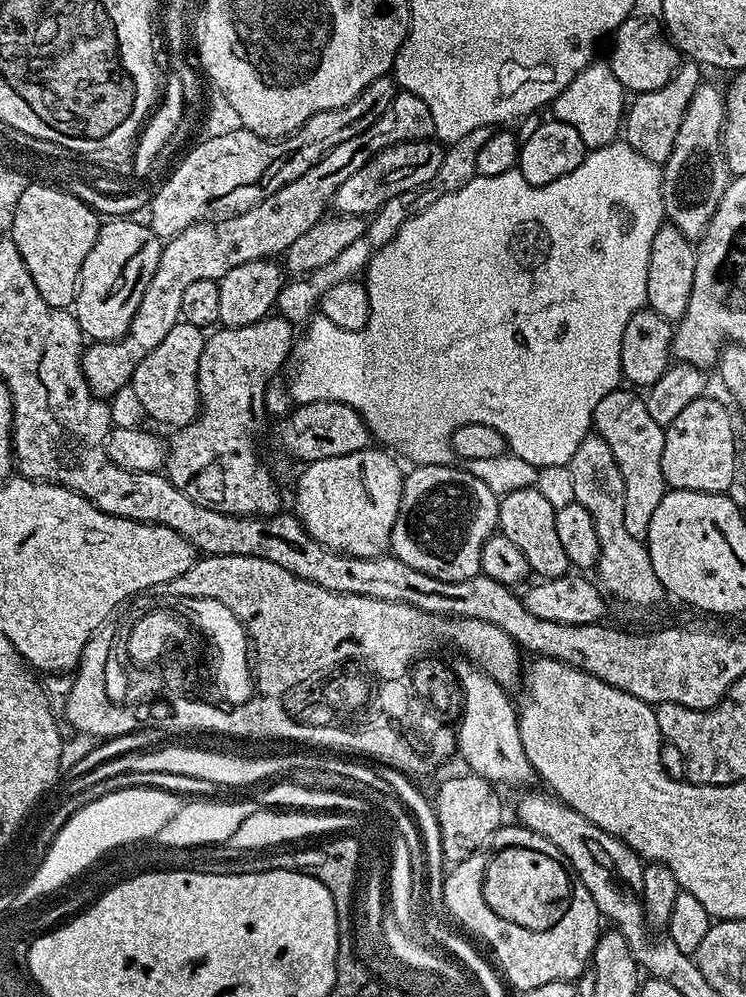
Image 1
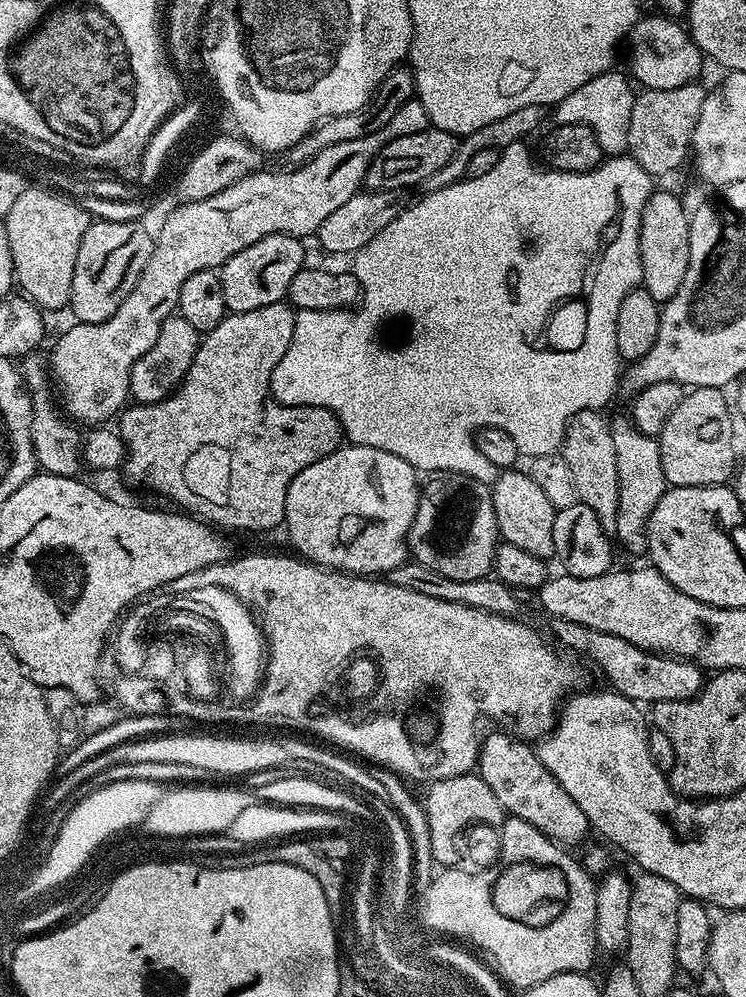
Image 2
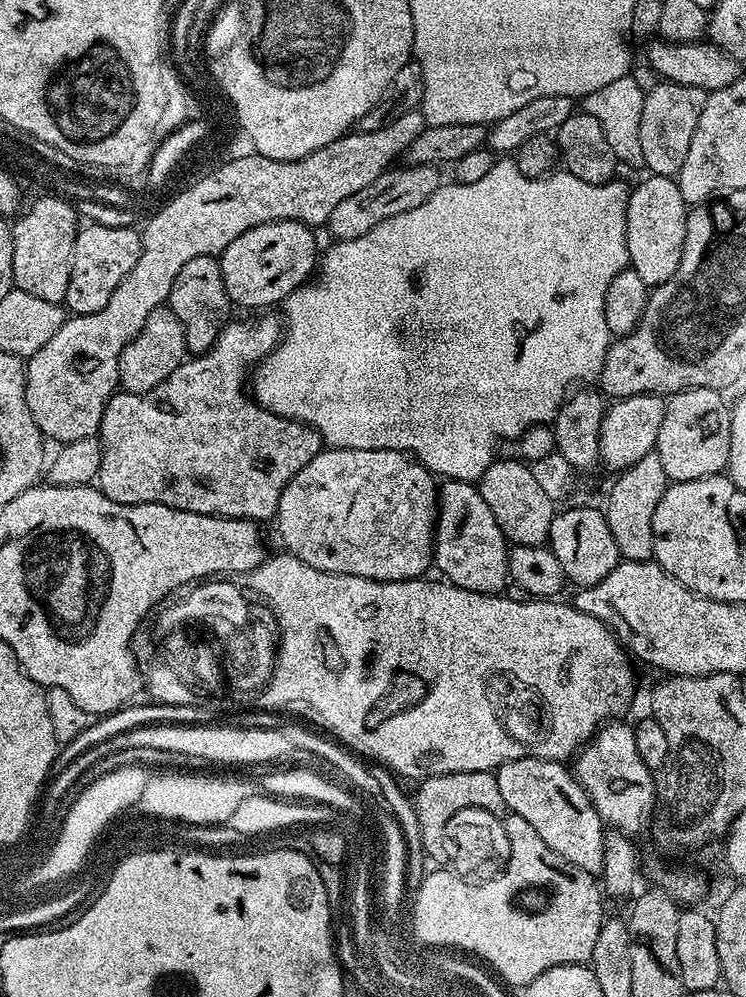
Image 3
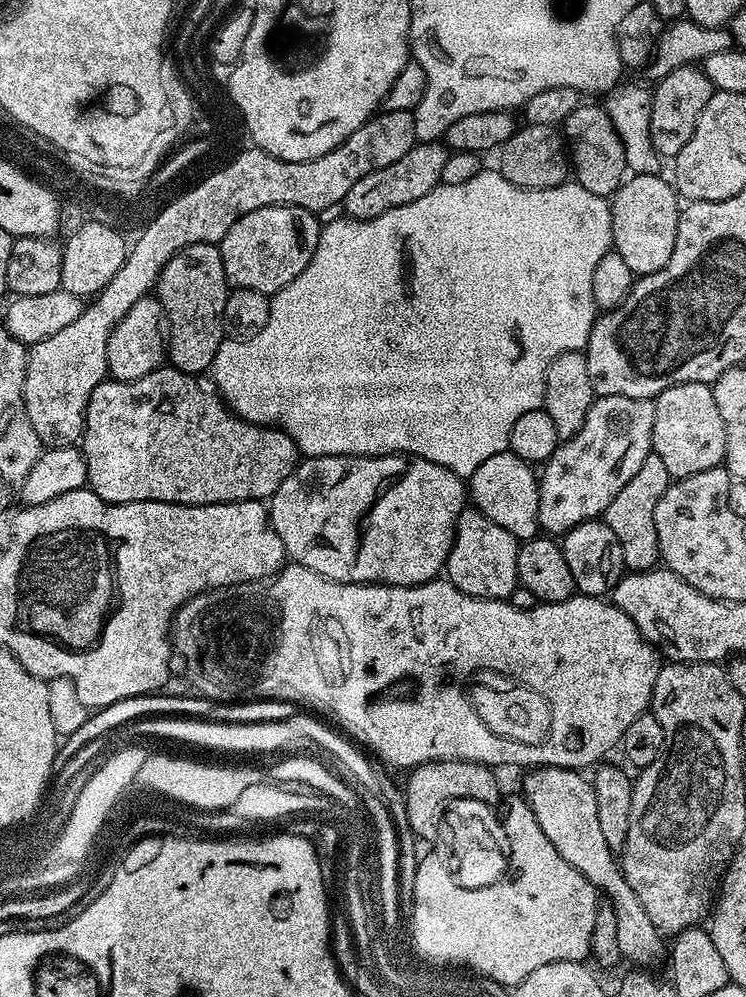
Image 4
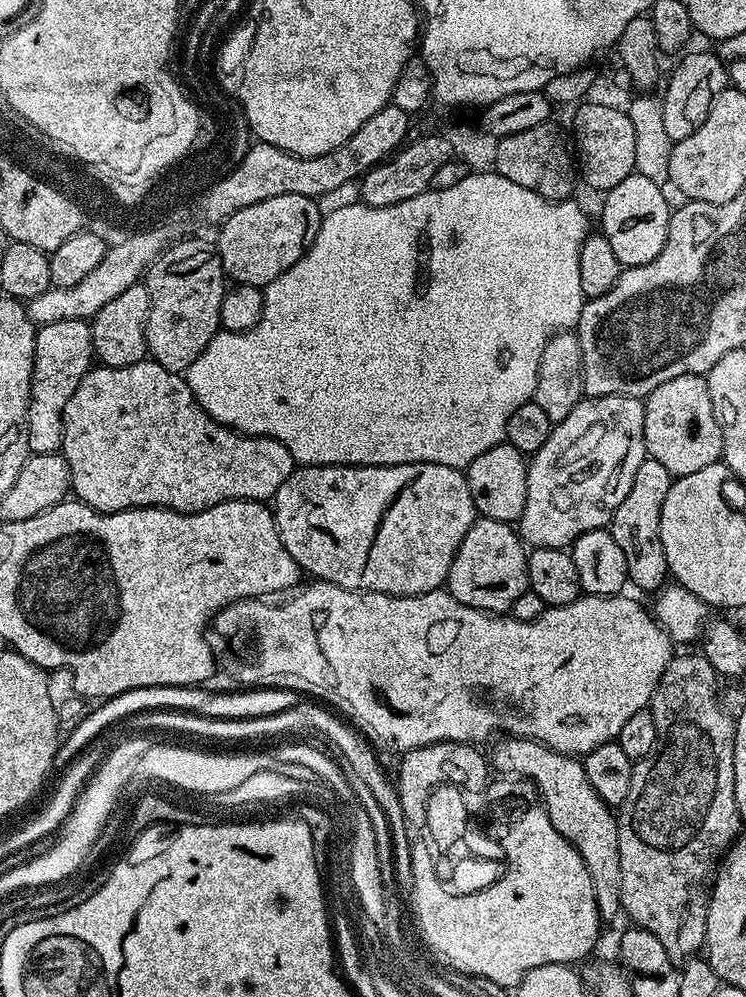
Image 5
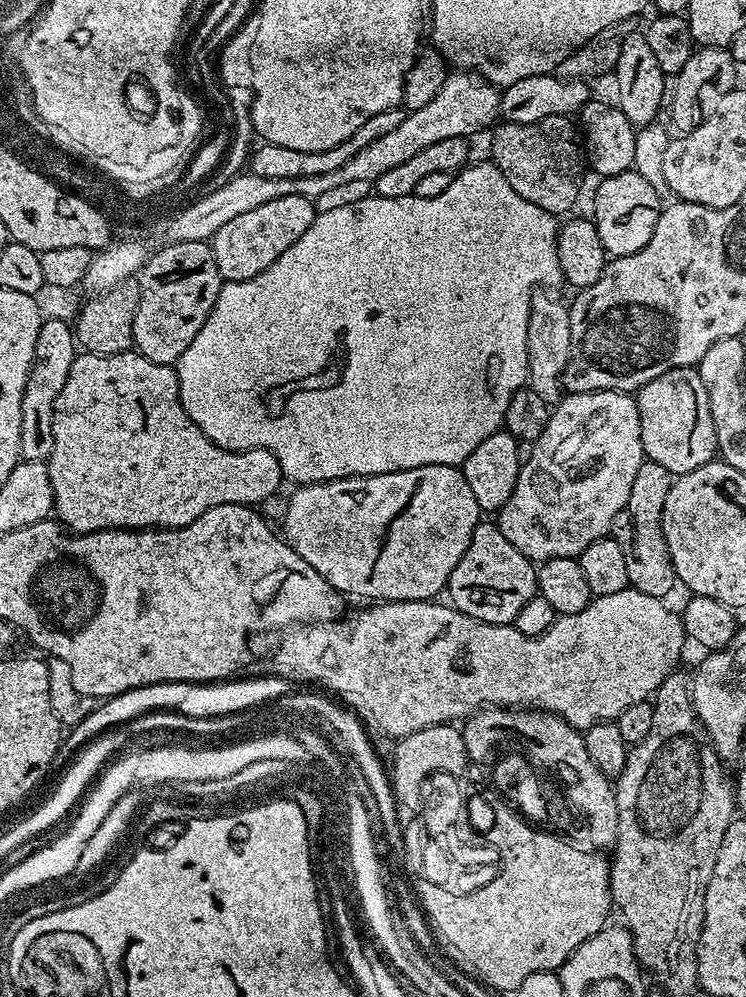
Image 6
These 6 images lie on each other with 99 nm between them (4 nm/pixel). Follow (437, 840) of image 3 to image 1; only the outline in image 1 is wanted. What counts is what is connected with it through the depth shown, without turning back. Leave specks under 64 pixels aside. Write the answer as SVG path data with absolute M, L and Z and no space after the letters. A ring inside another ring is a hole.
M463 774L452 776L440 784L434 796L434 805L438 818L438 830L442 834L442 854L449 865L466 862L475 852L481 851L484 844L493 839L496 831L505 823L504 808L500 805L497 789L489 780L481 776Z

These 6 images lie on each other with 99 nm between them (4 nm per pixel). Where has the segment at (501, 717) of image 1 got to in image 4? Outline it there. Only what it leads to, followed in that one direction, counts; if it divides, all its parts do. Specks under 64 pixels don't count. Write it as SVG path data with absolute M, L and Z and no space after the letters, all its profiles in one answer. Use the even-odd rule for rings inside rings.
M536 766L524 776L522 795L534 810L534 818L538 818L538 826L542 826L542 834L550 838L554 850L574 866L585 878L596 887L597 893L606 895L607 903L614 906L614 914L618 921L618 948L621 957L627 960L641 960L641 965L648 966L651 960L665 959L666 940L656 929L654 922L646 914L642 902L638 902L638 894L630 890L630 882L626 882L617 857L606 846L606 838L602 838L602 829L598 823L598 802L594 798L592 781L587 775L571 768L550 768Z

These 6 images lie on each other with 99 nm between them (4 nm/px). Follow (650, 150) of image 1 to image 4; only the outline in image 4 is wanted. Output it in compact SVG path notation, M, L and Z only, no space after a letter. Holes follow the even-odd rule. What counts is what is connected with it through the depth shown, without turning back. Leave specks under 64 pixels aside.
M700 66L676 68L670 74L659 77L657 84L660 85L651 89L650 142L654 142L654 150L660 157L675 158L682 146L690 142L690 134L694 134L694 126L706 102L710 102L714 89Z

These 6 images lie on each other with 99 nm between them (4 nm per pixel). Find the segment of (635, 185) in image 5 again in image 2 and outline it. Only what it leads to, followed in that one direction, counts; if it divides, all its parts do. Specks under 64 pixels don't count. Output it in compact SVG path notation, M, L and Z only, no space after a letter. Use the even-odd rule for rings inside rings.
M653 191L646 202L640 219L640 257L642 258L642 287L648 291L650 298L663 302L678 294L682 278L686 278L686 266L690 266L690 219L689 209L672 192Z

